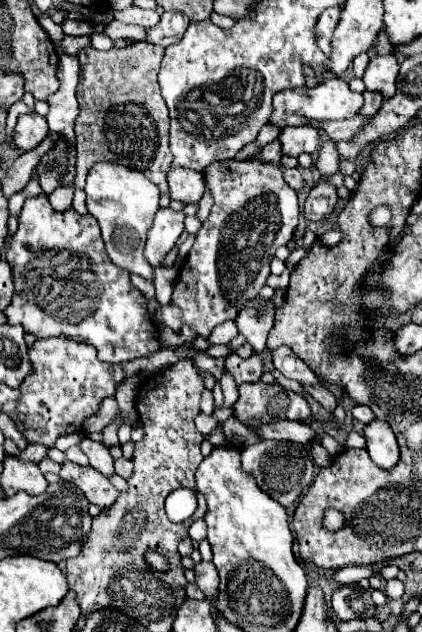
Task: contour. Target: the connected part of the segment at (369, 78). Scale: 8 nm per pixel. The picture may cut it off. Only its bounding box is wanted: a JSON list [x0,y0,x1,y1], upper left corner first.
[363,56,399,98]

